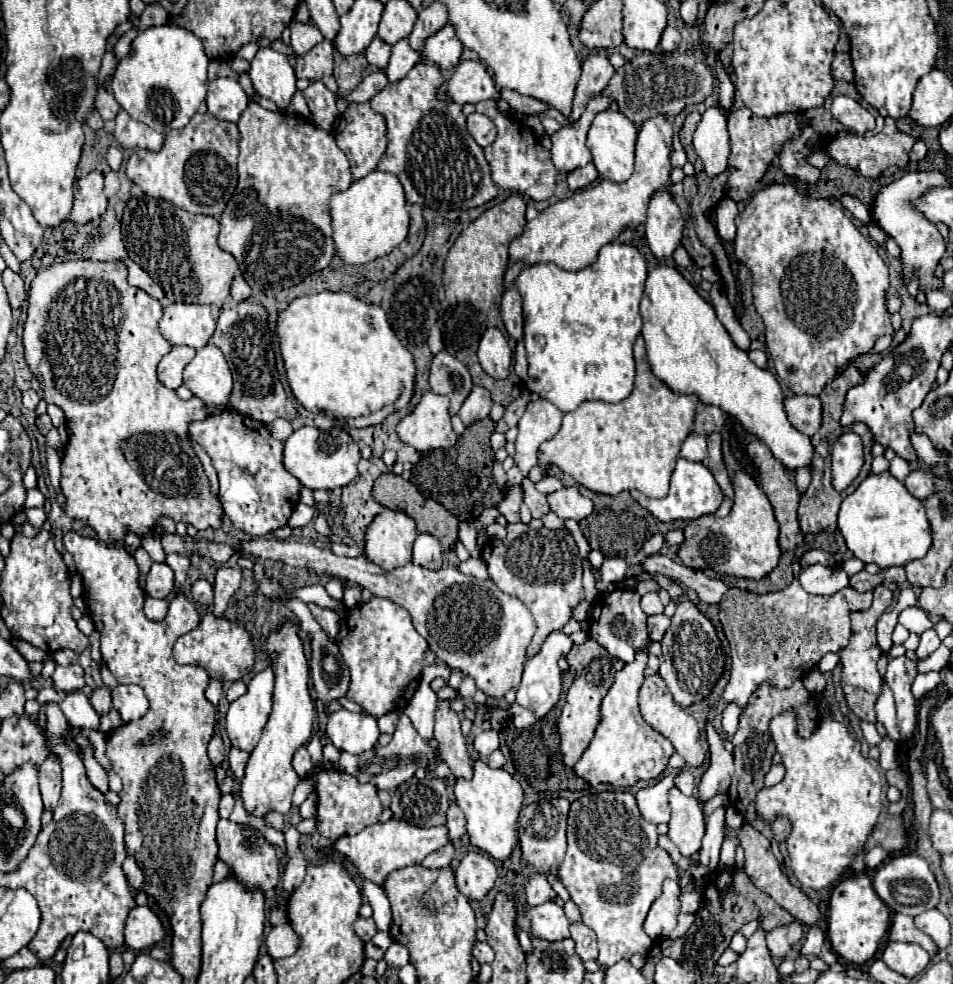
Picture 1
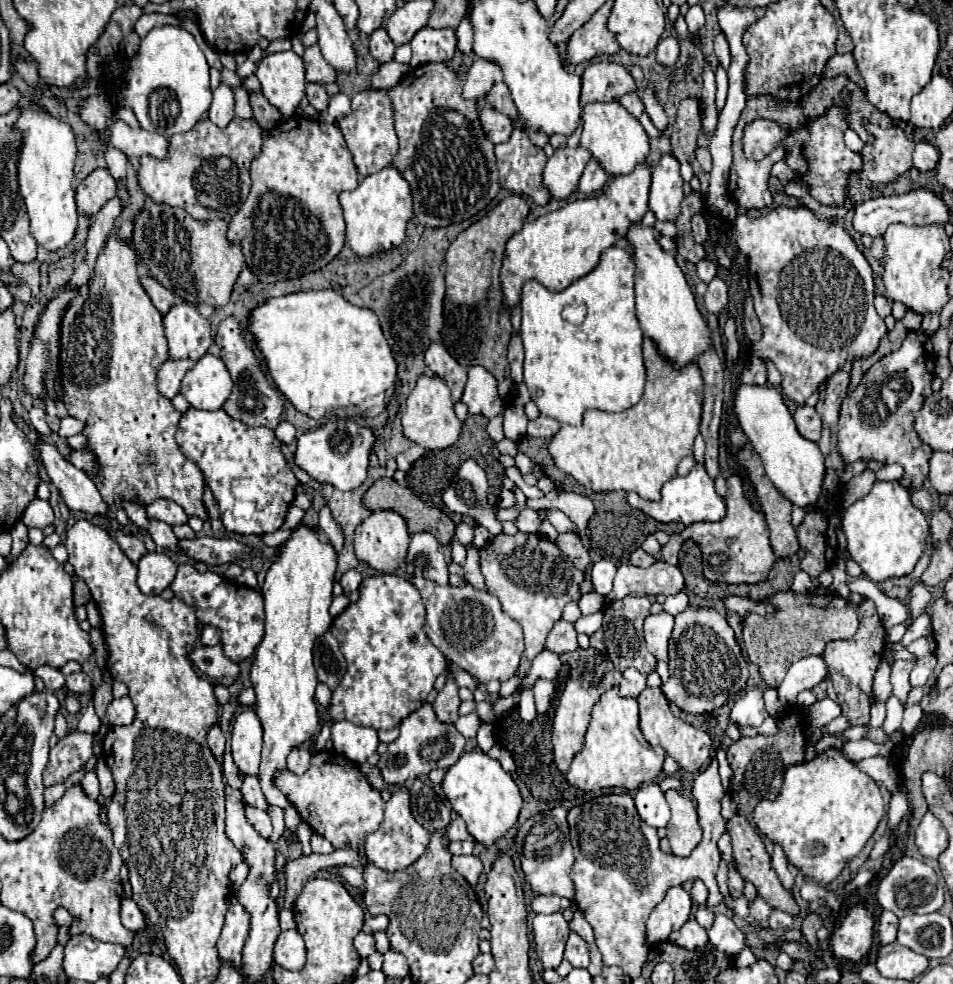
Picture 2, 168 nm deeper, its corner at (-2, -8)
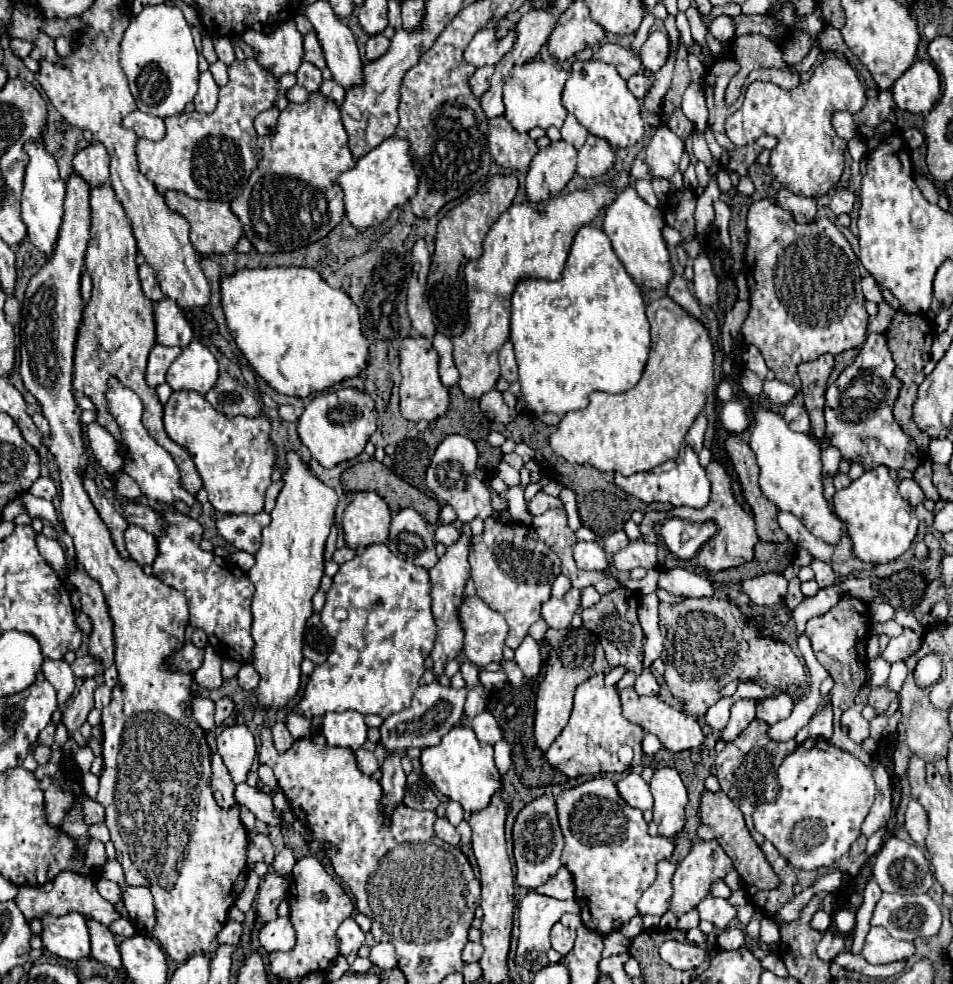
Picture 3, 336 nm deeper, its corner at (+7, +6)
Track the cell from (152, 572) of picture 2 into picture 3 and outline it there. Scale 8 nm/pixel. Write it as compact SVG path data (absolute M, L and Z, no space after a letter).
M129 524L127 532L125 532L125 544L127 550L131 554L131 558L139 564L139 566L149 566L153 564L155 556L157 556L157 540L143 532L143 528Z

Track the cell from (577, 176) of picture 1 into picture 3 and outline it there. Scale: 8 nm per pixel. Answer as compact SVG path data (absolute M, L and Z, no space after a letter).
M587 136L587 142L579 150L577 160L577 174L591 180L603 176L615 164L615 148L607 144L607 140L599 136Z

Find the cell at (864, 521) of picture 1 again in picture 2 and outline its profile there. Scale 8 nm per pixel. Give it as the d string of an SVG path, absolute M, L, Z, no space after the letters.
M876 482L868 496L856 500L844 510L842 530L848 540L848 552L854 562L860 564L864 574L882 582L888 578L906 576L914 570L918 558L926 548L928 520L910 502L910 490L898 482Z

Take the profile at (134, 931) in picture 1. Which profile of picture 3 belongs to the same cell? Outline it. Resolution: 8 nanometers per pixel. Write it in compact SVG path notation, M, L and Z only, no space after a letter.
M99 880L97 882L97 890L99 890L99 894L105 898L105 900L109 900L111 904L117 904L119 900L121 900L121 888L119 888L119 884L115 884L115 882L109 882L109 880Z

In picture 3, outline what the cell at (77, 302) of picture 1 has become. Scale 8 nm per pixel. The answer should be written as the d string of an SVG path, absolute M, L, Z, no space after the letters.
M109 184L91 188L91 240L85 256L85 270L93 280L93 294L83 310L83 324L79 328L79 338L75 346L75 374L73 390L83 392L97 406L97 422L105 426L121 444L121 432L113 416L105 406L107 380L117 376L127 388L131 388L143 402L143 424L149 434L175 458L181 470L181 484L185 490L195 494L201 488L201 476L185 448L175 444L163 428L163 406L151 386L147 386L143 376L143 366L147 356L155 346L155 322L153 322L153 302L145 298L141 282L137 276L137 244L131 232L131 224L123 212L123 206L115 198Z

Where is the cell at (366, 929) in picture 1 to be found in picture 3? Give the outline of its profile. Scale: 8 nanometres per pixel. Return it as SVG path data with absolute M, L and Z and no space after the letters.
M347 918L337 930L337 946L339 946L339 954L343 956L347 956L349 952L357 952L363 940L365 940L365 934L361 932L361 928L355 924L353 918Z

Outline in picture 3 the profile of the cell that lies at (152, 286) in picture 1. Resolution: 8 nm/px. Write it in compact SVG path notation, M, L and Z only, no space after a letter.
M141 264L139 266L139 278L141 278L141 286L143 286L145 296L149 300L153 300L153 302L159 302L163 298L163 294L161 294L161 288L159 288L159 282L157 282L157 276L155 276L155 270L149 264Z

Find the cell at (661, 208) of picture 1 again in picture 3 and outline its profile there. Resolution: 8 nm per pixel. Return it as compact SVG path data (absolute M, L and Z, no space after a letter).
M667 126L655 130L651 142L645 148L645 162L655 178L671 178L677 172L685 144Z

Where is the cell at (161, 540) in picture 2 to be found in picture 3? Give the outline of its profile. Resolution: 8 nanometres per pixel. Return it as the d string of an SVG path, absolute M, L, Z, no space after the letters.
M115 472L115 490L125 500L137 500L141 496L139 484L125 472Z

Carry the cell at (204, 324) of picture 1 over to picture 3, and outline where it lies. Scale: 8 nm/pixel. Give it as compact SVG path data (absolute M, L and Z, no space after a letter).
M163 298L155 304L155 326L157 326L157 342L163 346L179 346L185 348L193 336L193 324L189 314L183 312L175 300Z

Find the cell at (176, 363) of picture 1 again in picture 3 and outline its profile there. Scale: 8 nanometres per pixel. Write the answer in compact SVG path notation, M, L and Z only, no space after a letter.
M155 344L151 354L149 354L149 364L147 364L147 384L151 388L159 386L165 382L165 372L171 366L171 362L181 354L181 348L169 348L169 346L161 346Z

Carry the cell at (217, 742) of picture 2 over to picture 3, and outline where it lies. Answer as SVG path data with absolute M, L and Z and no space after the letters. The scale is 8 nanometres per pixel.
M203 696L191 698L191 716L203 730L211 730L215 726L213 714L215 714L215 704L211 698L203 698Z

